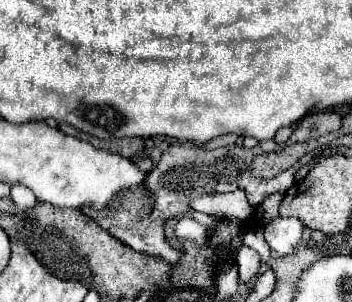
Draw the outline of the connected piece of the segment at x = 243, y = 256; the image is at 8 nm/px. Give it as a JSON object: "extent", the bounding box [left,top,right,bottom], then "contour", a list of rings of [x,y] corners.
{"extent":[237,247,259,281],"contour":[[[241,247],[239,253],[237,253],[237,267],[239,267],[239,279],[241,281],[247,281],[247,279],[253,279],[259,271],[259,253],[253,251],[251,247]]]}

